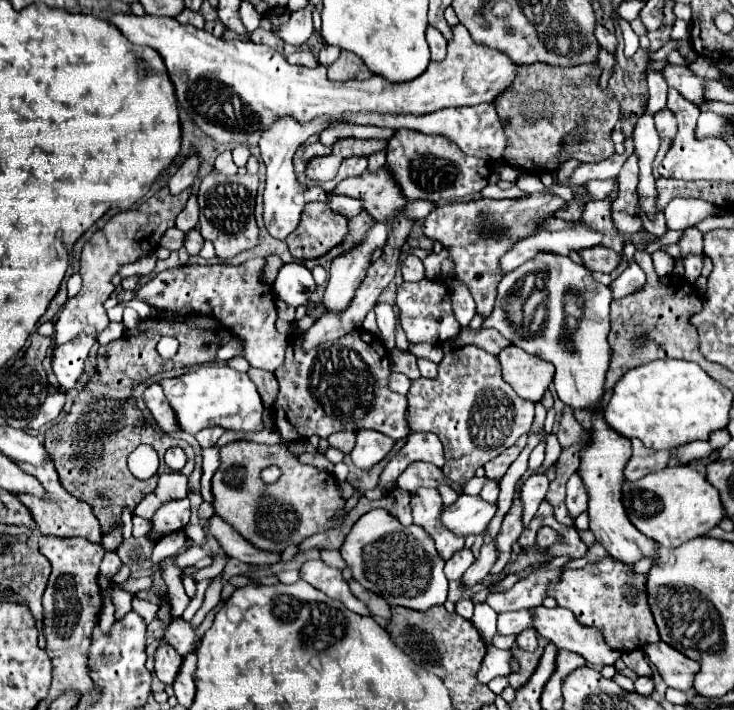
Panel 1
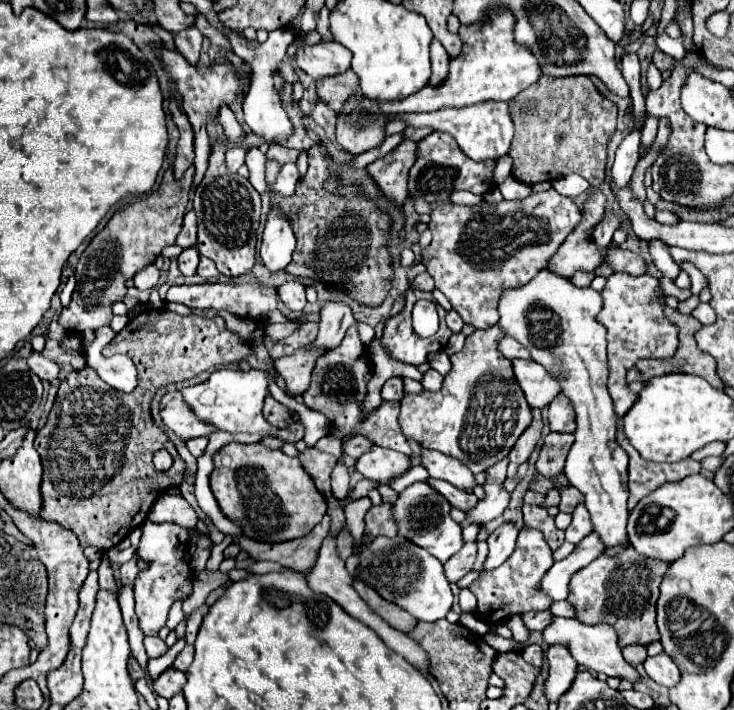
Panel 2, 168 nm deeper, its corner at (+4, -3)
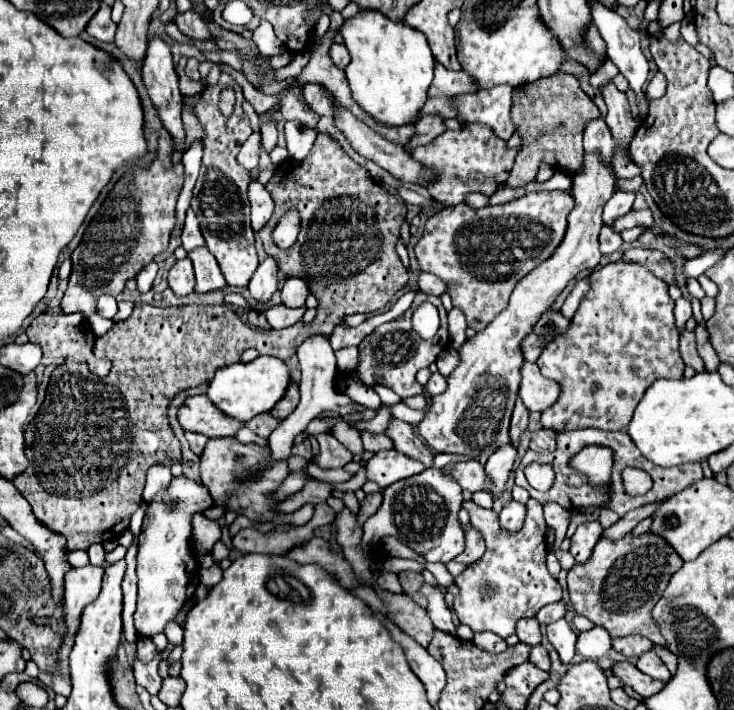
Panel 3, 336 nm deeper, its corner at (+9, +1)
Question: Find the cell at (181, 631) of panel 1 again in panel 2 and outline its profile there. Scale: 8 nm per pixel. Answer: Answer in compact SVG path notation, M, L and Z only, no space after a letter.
M147 636L145 638L145 648L147 648L149 658L159 658L169 650L169 646L159 636Z

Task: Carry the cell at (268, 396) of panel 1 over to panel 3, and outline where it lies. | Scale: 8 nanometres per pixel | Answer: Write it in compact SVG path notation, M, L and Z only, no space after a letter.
M260 414L256 418L252 418L246 426L256 434L256 436L262 436L262 438L268 438L268 434L280 424L280 420L272 418L270 414Z

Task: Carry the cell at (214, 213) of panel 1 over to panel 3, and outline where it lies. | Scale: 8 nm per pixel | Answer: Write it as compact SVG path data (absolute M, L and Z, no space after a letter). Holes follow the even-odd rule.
M222 72L220 82L216 82L214 86L206 86L198 104L194 106L194 112L206 130L206 140L204 140L204 160L202 160L200 176L198 176L194 198L192 198L192 208L202 226L202 234L206 238L208 250L216 256L226 282L230 286L240 286L240 288L248 286L252 274L258 268L254 232L250 228L250 204L246 200L250 178L248 178L248 170L240 166L236 160L236 154L240 152L242 144L252 134L250 120L242 110L242 102L244 102L244 96L242 96L240 84L228 72ZM222 84L232 84L236 90L238 104L236 104L232 118L224 118L218 110L218 98L220 98ZM220 188L222 192L218 192Z

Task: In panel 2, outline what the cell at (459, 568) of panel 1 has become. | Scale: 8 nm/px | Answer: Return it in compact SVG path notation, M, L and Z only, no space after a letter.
M467 542L457 554L453 554L447 562L445 562L445 576L449 582L459 582L475 564L475 556L477 556L477 546L475 542Z

